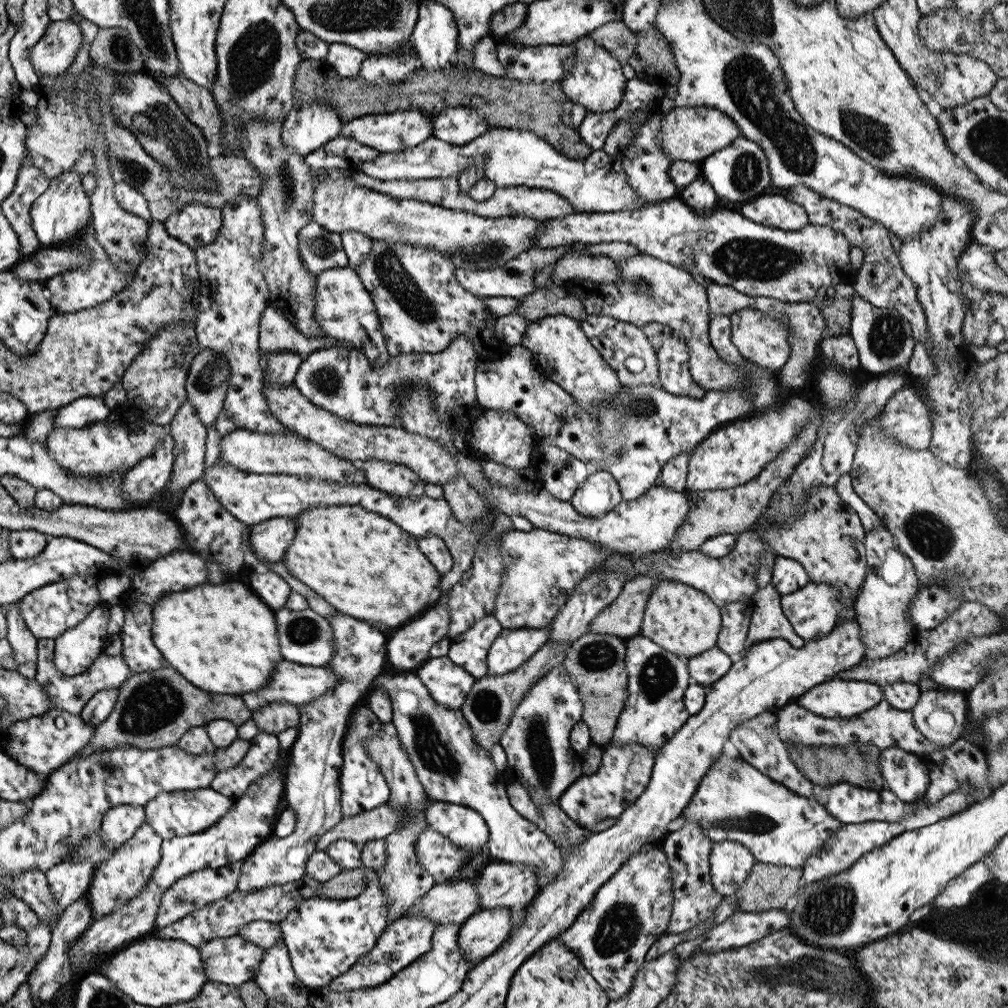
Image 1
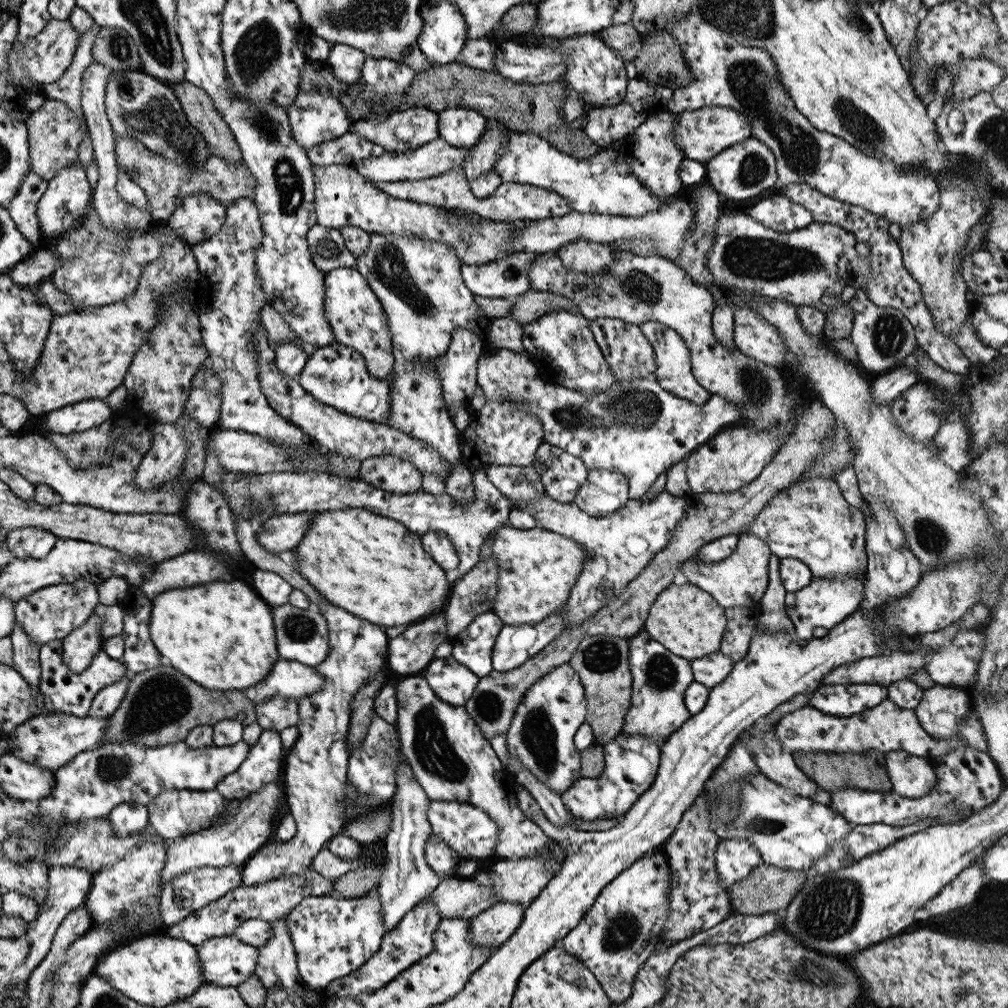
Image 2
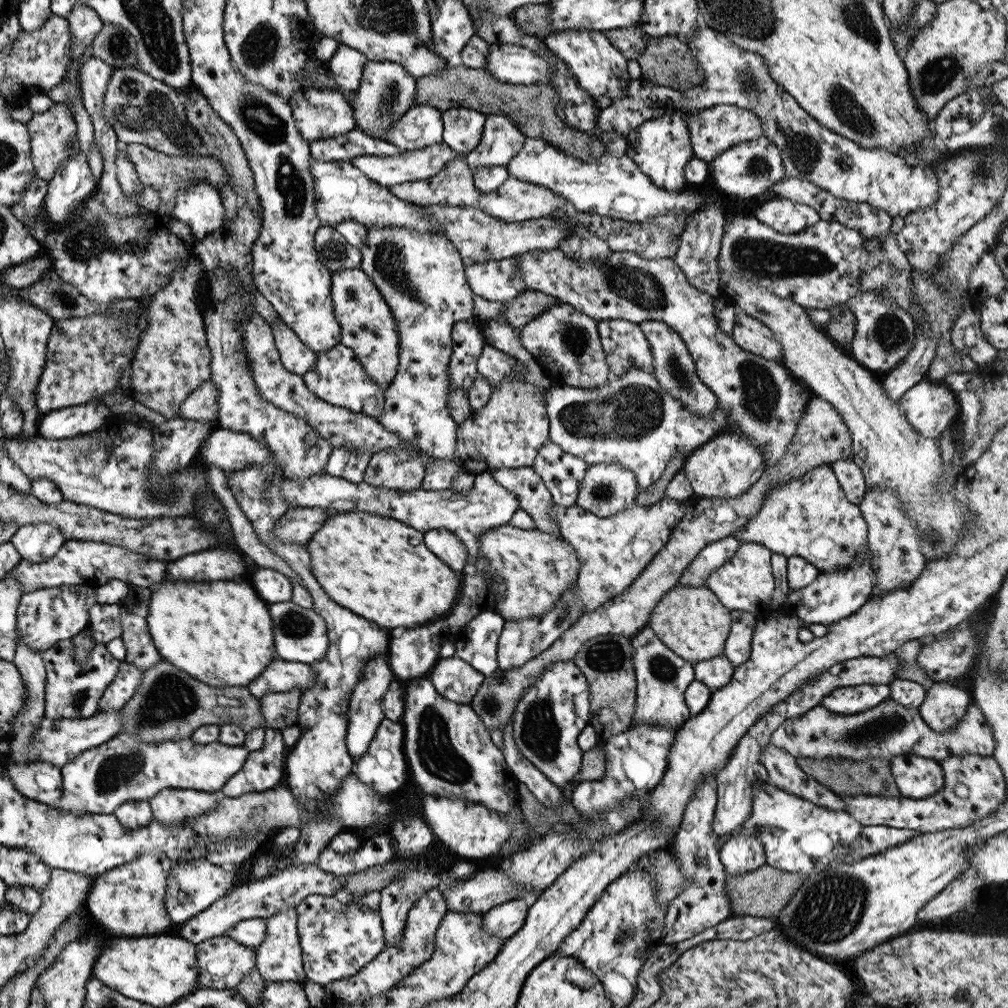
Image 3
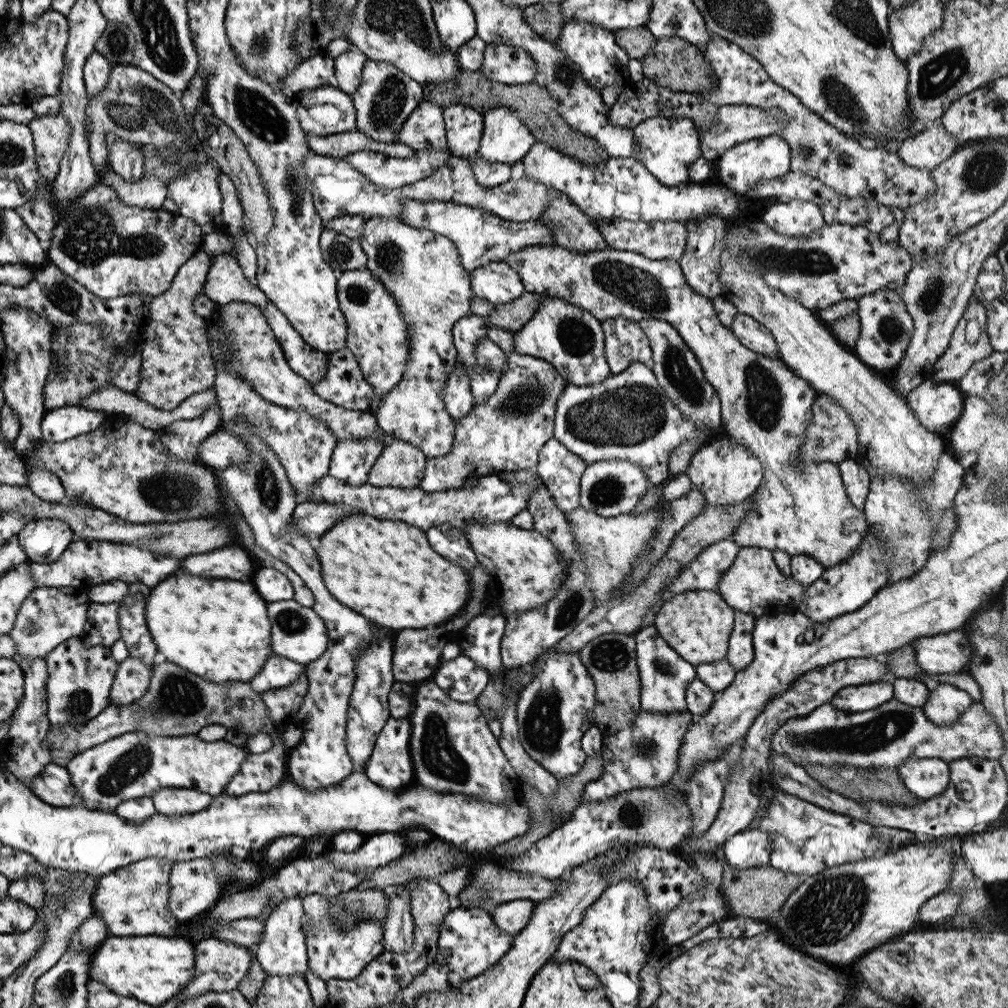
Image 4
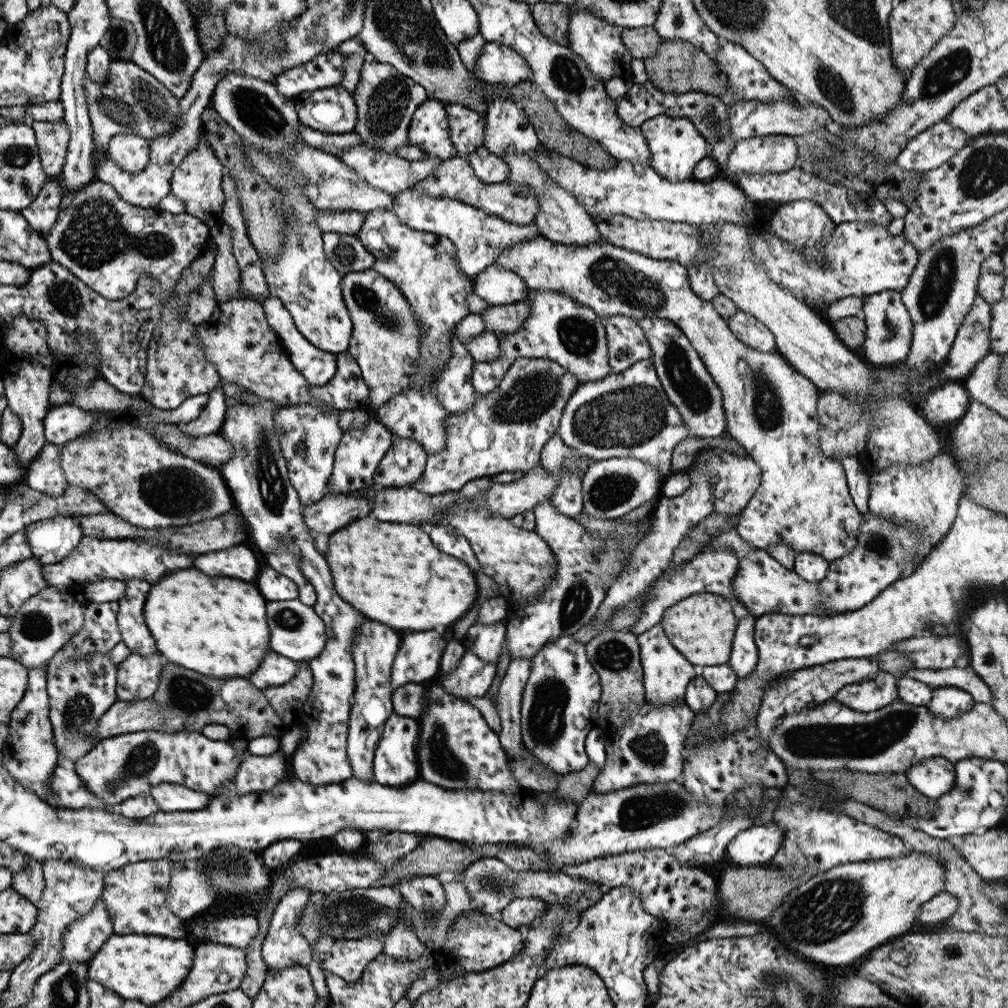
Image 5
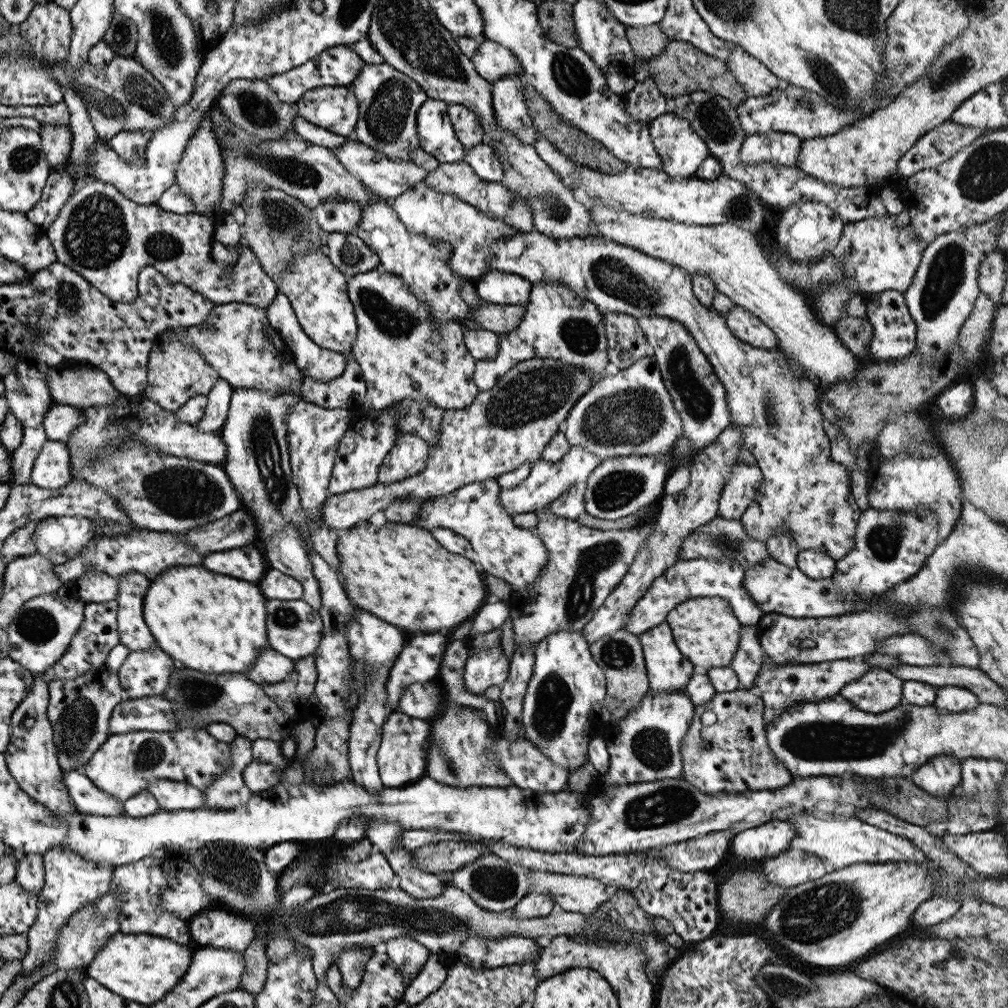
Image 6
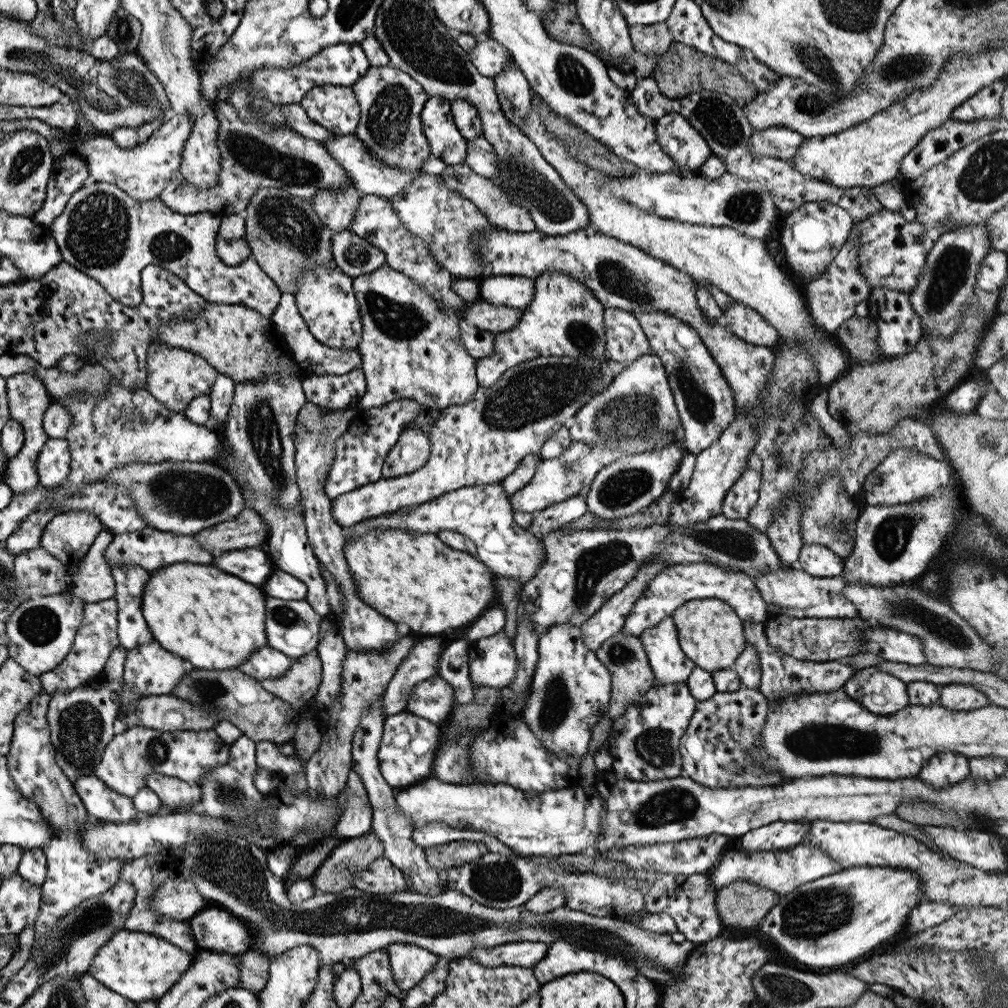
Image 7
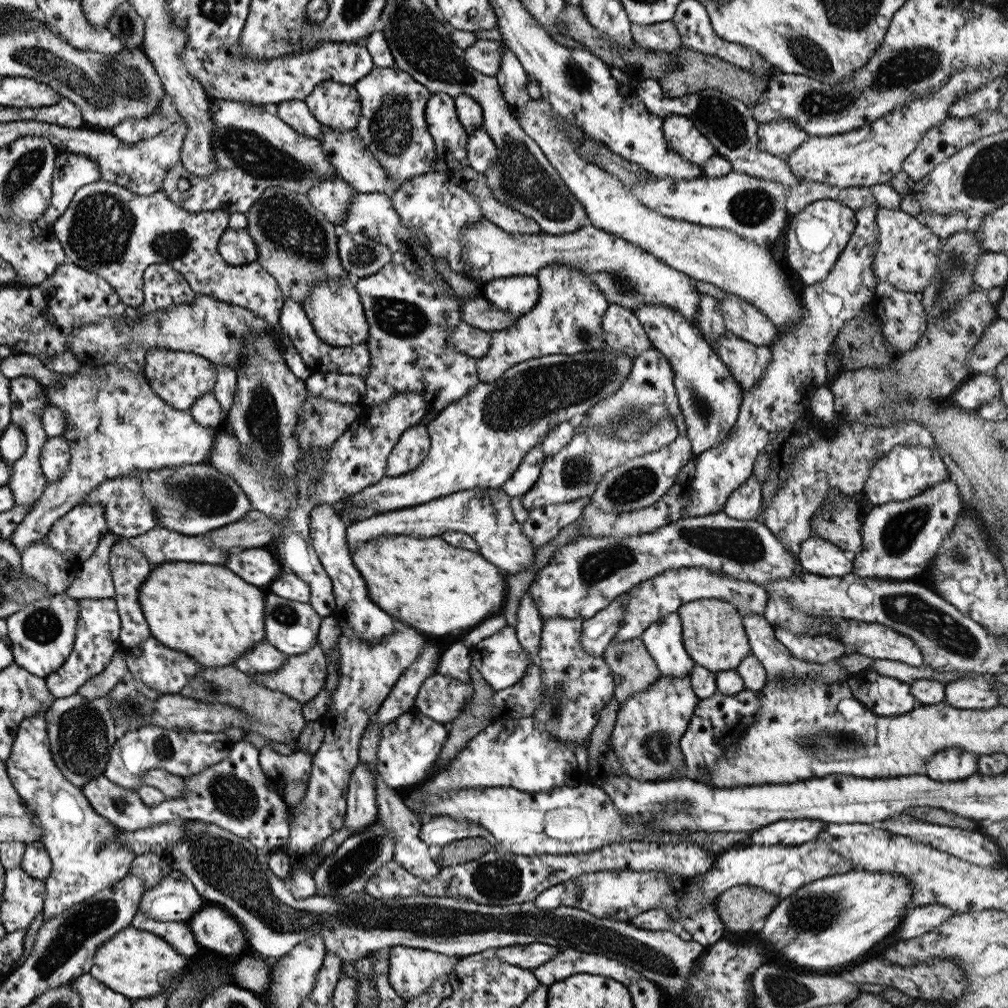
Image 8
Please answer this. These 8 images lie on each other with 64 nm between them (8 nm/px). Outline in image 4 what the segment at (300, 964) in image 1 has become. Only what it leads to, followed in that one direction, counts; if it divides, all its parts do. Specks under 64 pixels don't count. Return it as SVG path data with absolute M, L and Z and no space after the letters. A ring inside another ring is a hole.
M310 894L301 900L303 917L307 921L305 928L305 949L307 949L307 974L310 978L315 973L323 981L327 979L353 980L363 967L384 951L382 942L382 924L377 920L361 920L353 930L335 928L329 920L329 897Z

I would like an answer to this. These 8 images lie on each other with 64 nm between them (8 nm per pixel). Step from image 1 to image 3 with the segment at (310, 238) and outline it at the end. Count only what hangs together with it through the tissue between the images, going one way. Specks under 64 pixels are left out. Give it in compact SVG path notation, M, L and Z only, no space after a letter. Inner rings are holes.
M320 225L314 237L314 250L319 263L333 272L355 269L360 266L361 254L355 246L350 246L337 231L329 225Z

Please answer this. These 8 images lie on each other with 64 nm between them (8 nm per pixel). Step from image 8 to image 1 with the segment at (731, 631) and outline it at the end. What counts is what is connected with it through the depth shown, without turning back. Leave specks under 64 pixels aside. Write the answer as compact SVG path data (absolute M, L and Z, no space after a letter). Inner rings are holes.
M663 580L651 590L645 602L638 634L687 660L715 647L717 633L721 628L719 614L719 607L705 593L674 580Z

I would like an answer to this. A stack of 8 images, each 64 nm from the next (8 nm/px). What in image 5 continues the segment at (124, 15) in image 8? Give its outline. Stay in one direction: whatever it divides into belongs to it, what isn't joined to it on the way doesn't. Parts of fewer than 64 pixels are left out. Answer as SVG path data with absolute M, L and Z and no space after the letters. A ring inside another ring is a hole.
M110 17L109 26L98 43L109 52L110 60L131 60L131 52L136 44L133 28L133 25L123 19Z

